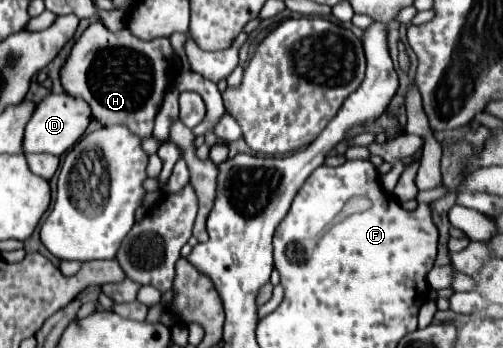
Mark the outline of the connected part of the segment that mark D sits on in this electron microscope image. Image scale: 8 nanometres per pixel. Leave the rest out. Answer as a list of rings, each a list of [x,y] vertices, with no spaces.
[[[49,94],[43,102],[35,108],[23,136],[23,154],[65,154],[87,130],[91,122],[91,110],[87,108],[85,100],[75,100],[67,94]]]

